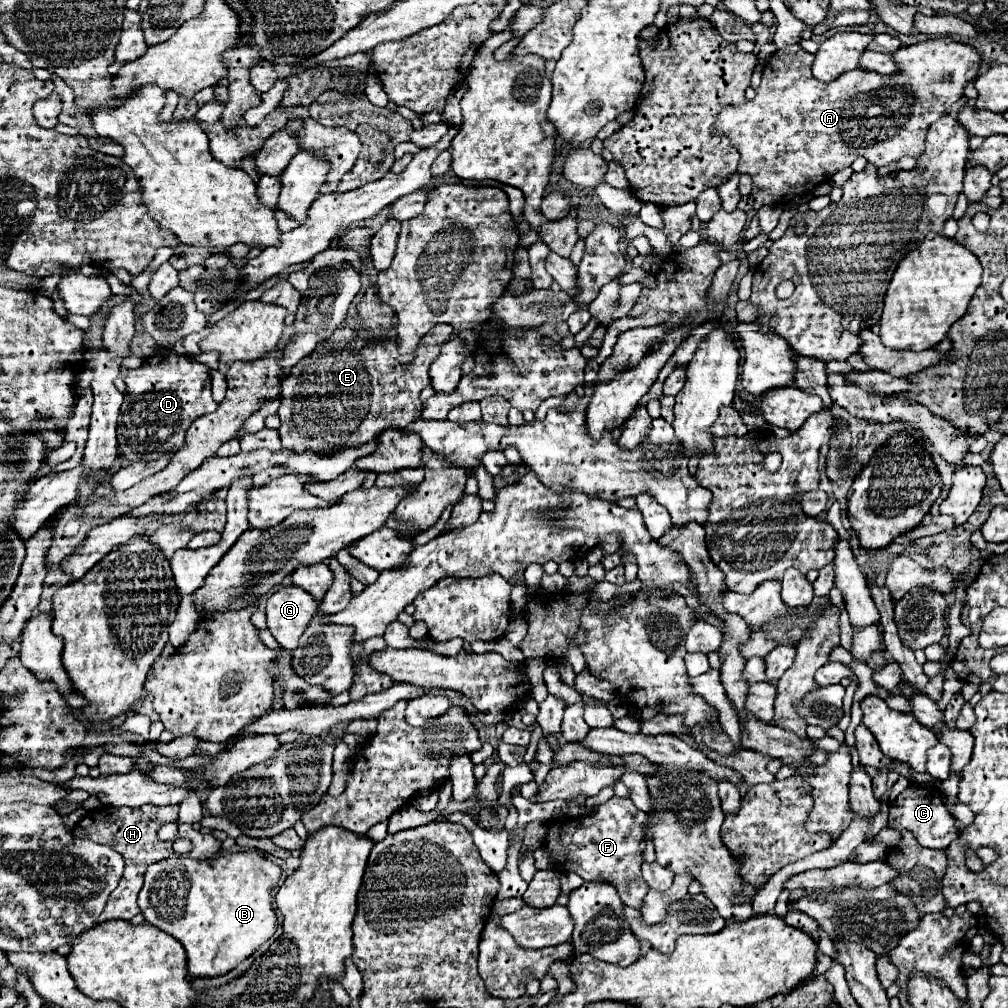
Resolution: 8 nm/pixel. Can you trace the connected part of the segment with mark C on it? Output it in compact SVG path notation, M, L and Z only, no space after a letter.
M910 786L894 802L890 802L888 826L894 828L894 830L898 830L898 832L902 832L902 830L912 832L920 846L934 848L934 850L946 850L948 844L952 840L956 840L956 836L960 834L958 828L956 828L954 818L946 810L946 804L944 804L942 796L938 792L934 792L934 790L916 788L916 786Z

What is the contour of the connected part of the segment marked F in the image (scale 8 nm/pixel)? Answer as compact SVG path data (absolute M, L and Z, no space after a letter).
M614 796L600 805L596 812L572 818L570 822L572 826L558 826L556 820L546 824L544 844L556 862L556 868L562 872L576 872L588 882L612 884L626 906L640 910L644 896L650 890L640 874L642 854L638 852L638 846L644 840L644 824L648 824L648 816L640 812L632 800Z

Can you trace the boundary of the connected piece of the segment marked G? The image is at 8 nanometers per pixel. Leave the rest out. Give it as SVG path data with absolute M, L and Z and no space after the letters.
M298 586L280 588L266 602L268 630L284 650L294 650L316 610L318 602L312 594Z

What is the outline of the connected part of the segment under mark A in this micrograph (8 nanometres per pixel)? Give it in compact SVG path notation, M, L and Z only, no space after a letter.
M940 36L940 38L928 38L924 42L918 42L914 46L902 46L900 50L894 52L894 62L898 64L900 72L898 74L890 74L890 76L882 76L878 72L868 72L868 70L850 70L846 74L842 74L840 78L828 82L828 84L822 84L820 80L816 80L812 76L812 63L814 60L813 54L808 54L806 50L800 48L800 44L792 44L792 46L786 46L782 50L776 50L772 54L772 58L766 62L764 66L764 72L762 72L762 82L760 86L756 88L756 98L754 100L748 100L746 104L734 108L734 106L728 106L724 108L720 114L718 114L718 120L716 120L716 128L722 130L730 140L732 144L736 146L736 150L740 152L740 166L738 166L738 172L740 174L748 174L752 178L752 192L750 196L754 198L754 210L762 208L764 204L788 204L792 200L792 196L796 194L804 194L804 192L810 192L812 188L816 188L818 184L824 184L832 174L836 174L838 170L844 170L848 166L852 166L852 162L858 158L858 156L864 156L870 164L874 166L886 166L886 164L892 164L896 160L900 160L902 156L914 156L918 158L922 152L924 152L924 138L926 138L926 132L928 132L928 126L932 122L936 122L940 116L948 114L950 112L950 106L964 94L964 86L972 80L976 80L976 76L980 74L980 66L982 66L982 56L978 50L974 50L972 46L964 44L964 42L958 42L954 40L952 36Z

